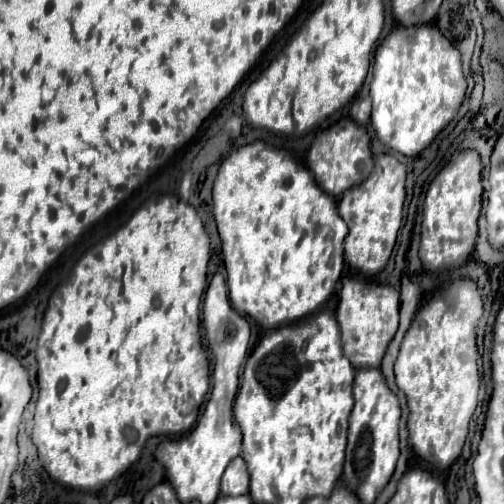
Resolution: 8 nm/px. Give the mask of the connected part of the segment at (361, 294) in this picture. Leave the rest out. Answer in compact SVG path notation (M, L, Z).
M352 276L342 282L340 304L336 308L338 326L342 332L342 348L354 368L378 368L388 342L398 330L400 290L396 286L382 286L368 278Z

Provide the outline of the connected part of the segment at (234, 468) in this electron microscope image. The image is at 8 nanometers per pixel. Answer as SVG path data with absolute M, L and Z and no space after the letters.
M236 456L222 476L222 494L240 496L248 494L248 468L244 468L244 458Z

